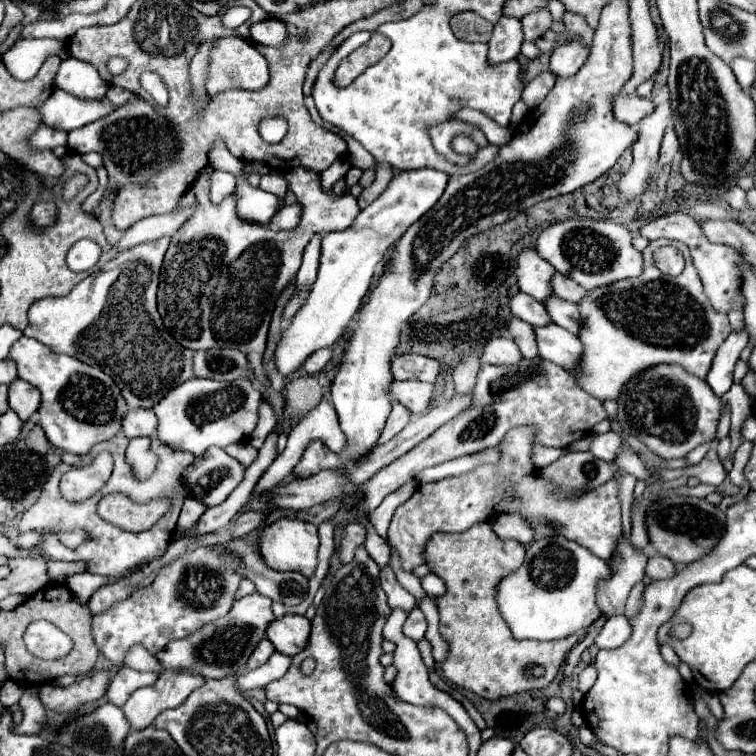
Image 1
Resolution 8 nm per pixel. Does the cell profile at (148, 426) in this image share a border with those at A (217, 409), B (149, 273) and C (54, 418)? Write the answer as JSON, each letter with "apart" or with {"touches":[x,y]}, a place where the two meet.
{"A":{"touches":[156,420]},"B":{"touches":[140,408]},"C":{"touches":[123,419]}}

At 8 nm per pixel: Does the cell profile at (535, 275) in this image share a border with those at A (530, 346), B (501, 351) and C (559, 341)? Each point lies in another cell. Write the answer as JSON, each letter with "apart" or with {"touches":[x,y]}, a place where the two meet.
{"A":"apart","B":"apart","C":"apart"}

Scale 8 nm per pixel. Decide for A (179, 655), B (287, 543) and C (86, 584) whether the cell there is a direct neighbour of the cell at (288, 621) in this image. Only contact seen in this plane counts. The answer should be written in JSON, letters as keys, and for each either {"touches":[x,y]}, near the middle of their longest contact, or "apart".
{"A":{"touches":[268,626]},"B":"apart","C":"apart"}

